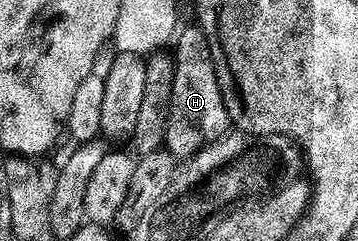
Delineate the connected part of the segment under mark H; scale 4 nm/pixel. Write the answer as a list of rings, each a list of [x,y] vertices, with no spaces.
[[[199,26],[192,27],[182,27],[176,33],[177,49],[172,49],[171,52],[175,66],[175,82],[171,86],[171,102],[163,147],[166,152],[178,158],[194,156],[201,148],[220,140],[231,128],[209,43]]]

